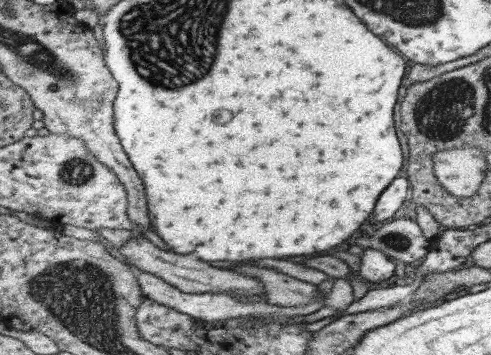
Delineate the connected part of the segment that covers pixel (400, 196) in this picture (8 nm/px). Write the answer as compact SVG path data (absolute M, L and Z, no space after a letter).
M406 174L394 179L392 185L385 191L385 195L381 195L381 203L377 203L377 209L368 223L376 224L387 219L391 220L393 215L398 216L411 198L411 189L412 185Z

